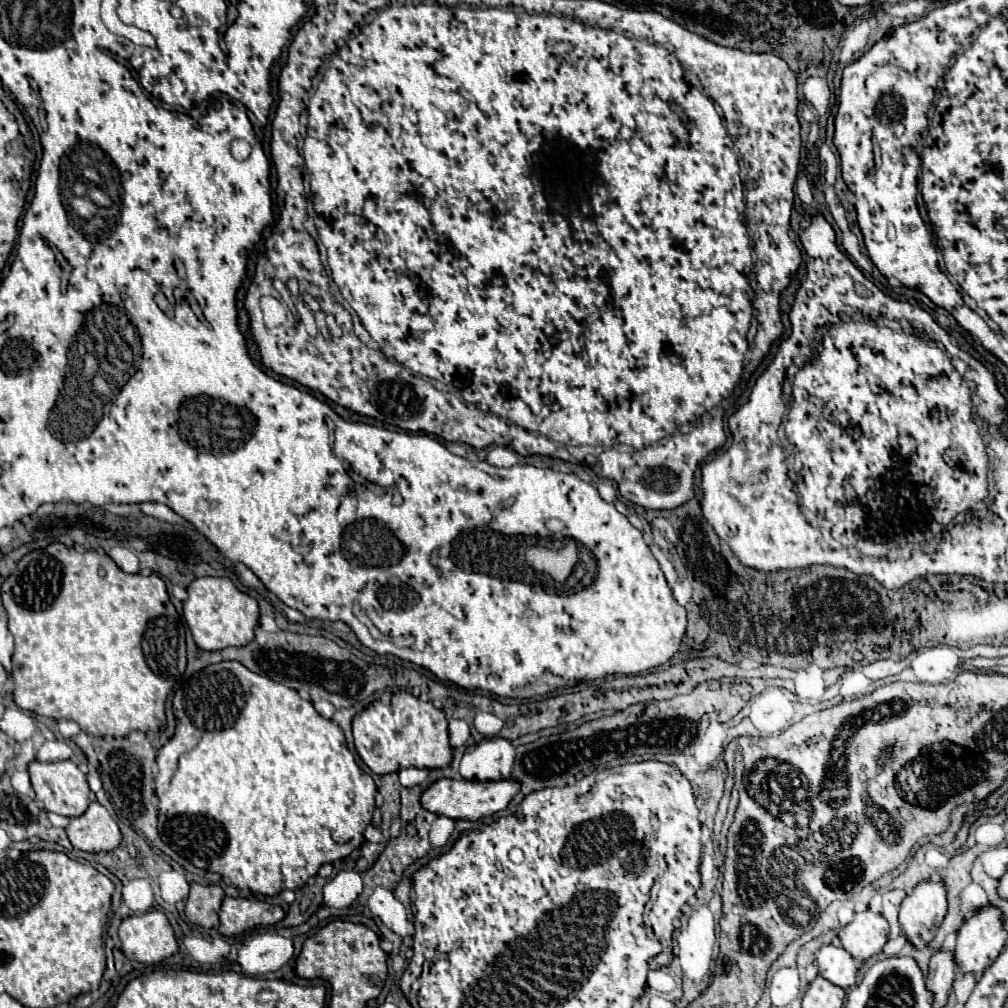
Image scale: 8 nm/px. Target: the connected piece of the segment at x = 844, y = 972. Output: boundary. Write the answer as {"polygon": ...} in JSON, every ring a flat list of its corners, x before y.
{"polygon":[[823,945,817,953,817,967,825,979,849,989,857,981,857,963,841,945]]}

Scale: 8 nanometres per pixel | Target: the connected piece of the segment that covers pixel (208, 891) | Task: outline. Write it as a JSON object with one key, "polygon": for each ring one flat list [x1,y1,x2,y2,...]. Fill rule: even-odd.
{"polygon":[[193,883,185,903,187,919,205,929,219,927,219,909,221,909,223,897,225,893,219,887,219,883,213,883,213,885]]}

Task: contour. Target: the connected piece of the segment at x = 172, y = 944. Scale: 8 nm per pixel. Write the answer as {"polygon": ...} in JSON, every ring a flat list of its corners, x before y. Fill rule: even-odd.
{"polygon":[[159,909,123,919,119,939,123,943,121,951,139,963,161,963,179,949,173,927]]}

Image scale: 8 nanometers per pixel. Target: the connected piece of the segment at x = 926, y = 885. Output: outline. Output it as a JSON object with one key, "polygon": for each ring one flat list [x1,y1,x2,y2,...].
{"polygon":[[921,881,901,903,899,923,905,937,917,947,925,947,947,915,947,885,943,881]]}

